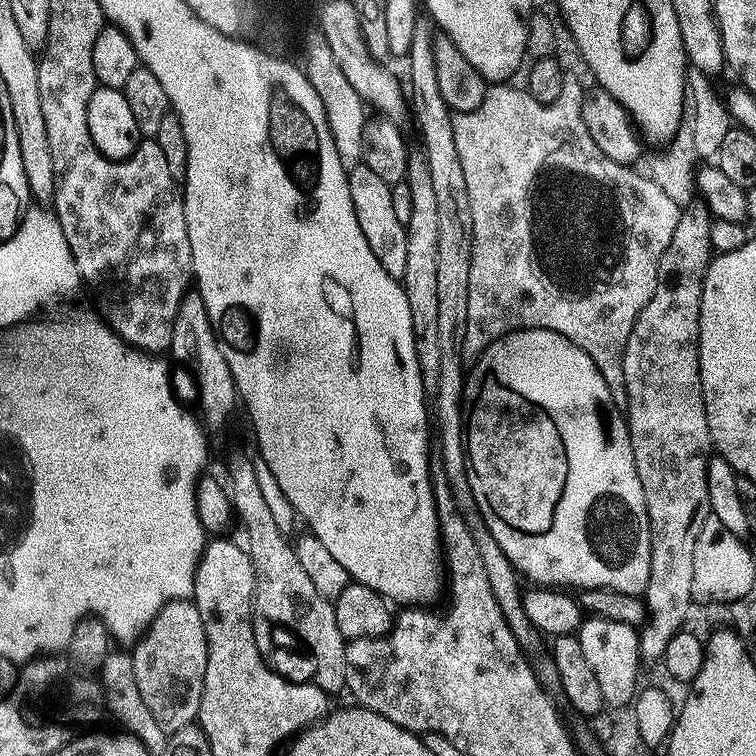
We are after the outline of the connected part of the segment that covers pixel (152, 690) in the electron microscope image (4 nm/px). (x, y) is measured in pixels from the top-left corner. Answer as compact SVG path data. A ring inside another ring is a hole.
M192 600L167 604L140 637L131 655L139 693L162 730L174 734L193 727L200 718L208 669L206 626L198 606Z

